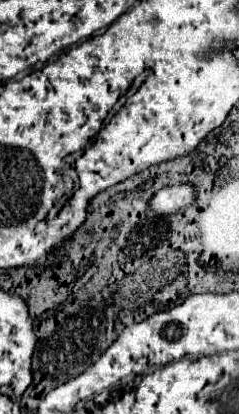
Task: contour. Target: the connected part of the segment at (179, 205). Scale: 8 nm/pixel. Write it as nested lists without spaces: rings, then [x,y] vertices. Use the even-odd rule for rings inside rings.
[[[193,183],[167,186],[150,200],[150,206],[159,215],[175,215],[187,211],[197,203],[197,187]]]

